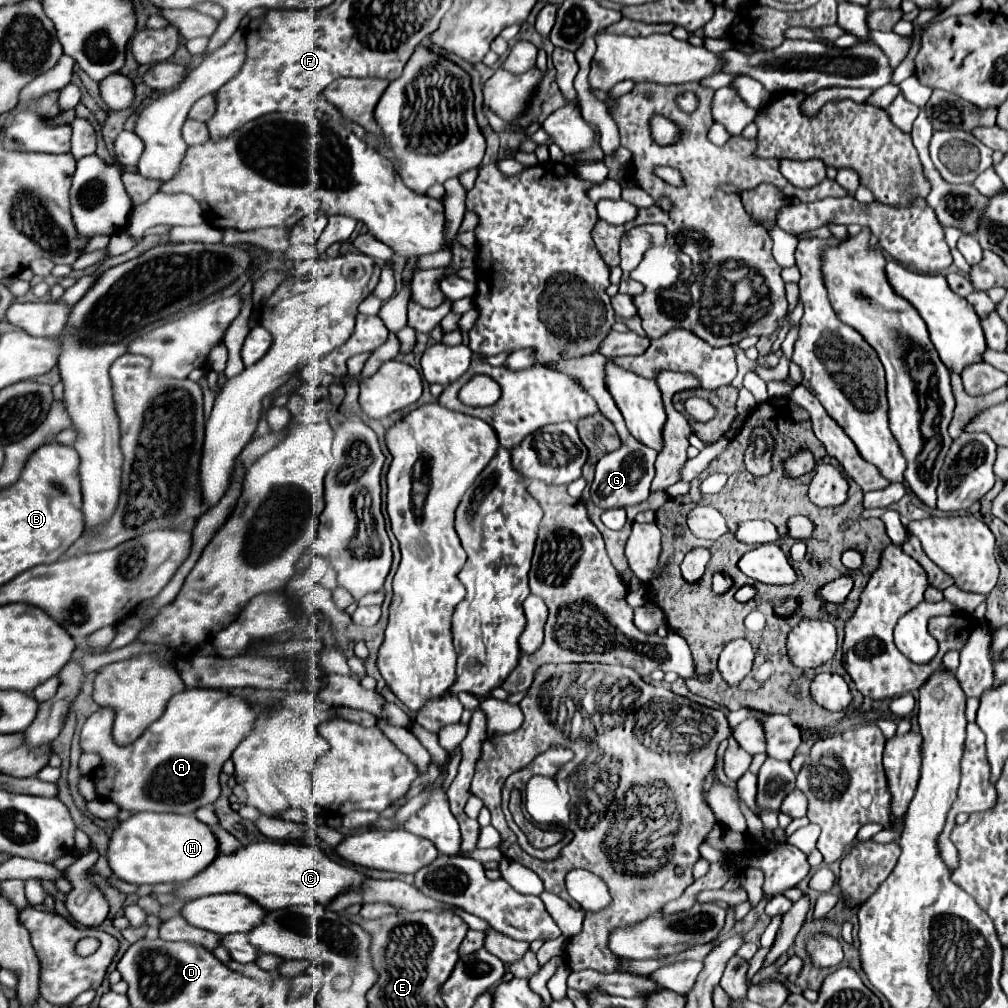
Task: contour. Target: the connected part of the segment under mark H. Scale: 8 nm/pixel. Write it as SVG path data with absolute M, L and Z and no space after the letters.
M137 812L113 830L107 848L113 876L135 886L189 880L205 870L215 856L217 838L207 824L189 814Z

